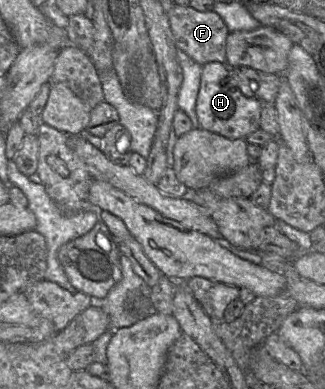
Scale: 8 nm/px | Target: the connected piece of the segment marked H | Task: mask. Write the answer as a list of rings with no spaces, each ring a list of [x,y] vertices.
[[[209,62],[202,66],[200,88],[196,101],[199,127],[230,139],[245,139],[260,129],[263,103],[257,97],[242,94],[232,79],[230,67],[221,62]]]

